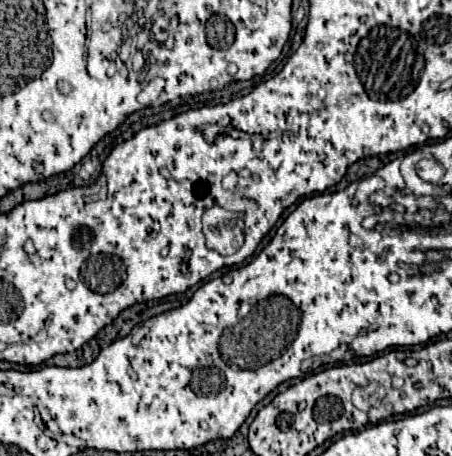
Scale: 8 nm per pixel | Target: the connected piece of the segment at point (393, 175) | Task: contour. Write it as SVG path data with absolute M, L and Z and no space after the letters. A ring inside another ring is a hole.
M400 159L384 165L384 167L380 169L380 175L382 175L386 181L390 181L392 191L402 191L404 181L402 181L402 175L400 175Z

